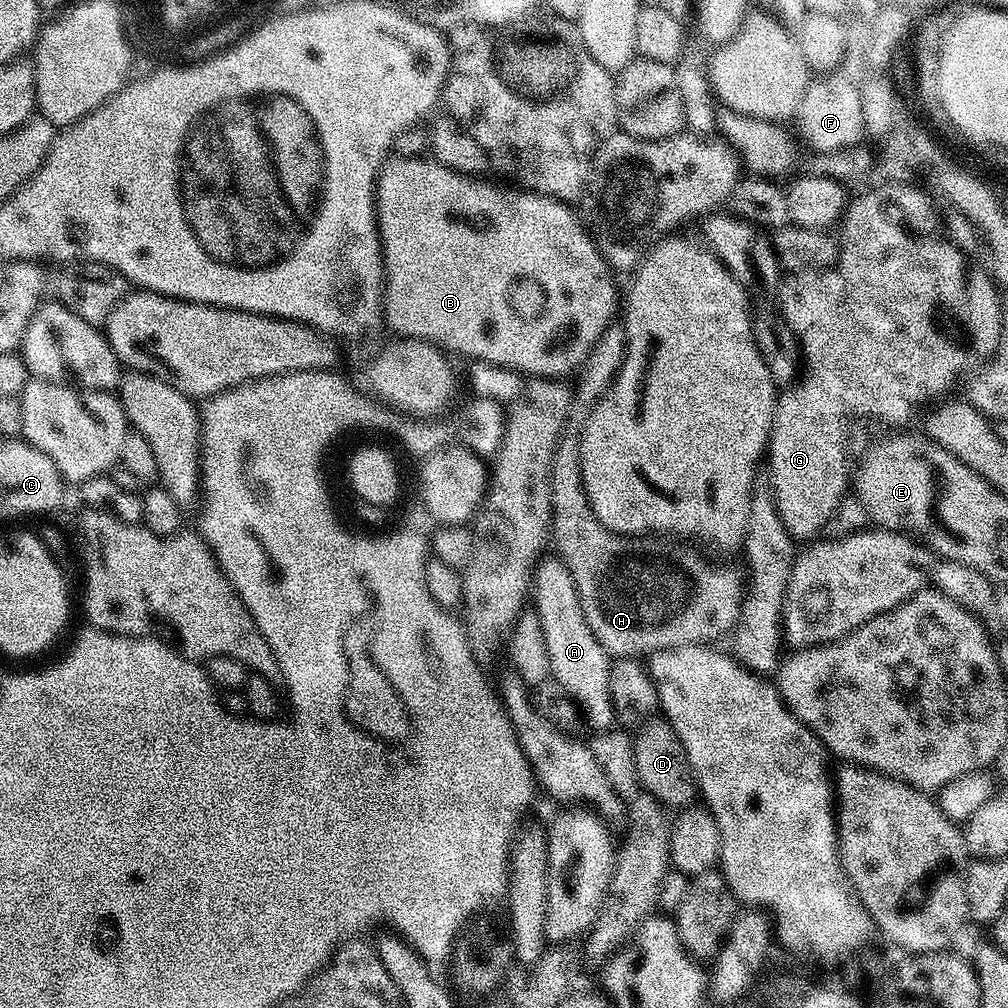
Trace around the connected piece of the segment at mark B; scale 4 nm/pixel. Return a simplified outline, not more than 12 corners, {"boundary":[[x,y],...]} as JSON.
{"boundary":[[385,159],[382,320],[568,378],[617,319],[567,203]]}

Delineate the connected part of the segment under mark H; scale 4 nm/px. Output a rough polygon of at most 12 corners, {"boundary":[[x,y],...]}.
{"boundary":[[580,433],[550,466],[551,547],[612,658],[727,637],[745,581],[594,514]]}

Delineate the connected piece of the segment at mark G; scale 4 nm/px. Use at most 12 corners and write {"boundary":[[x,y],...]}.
{"boundary":[[881,183],[778,311],[782,526],[823,533],[855,420],[908,426],[1001,347],[932,200]]}

